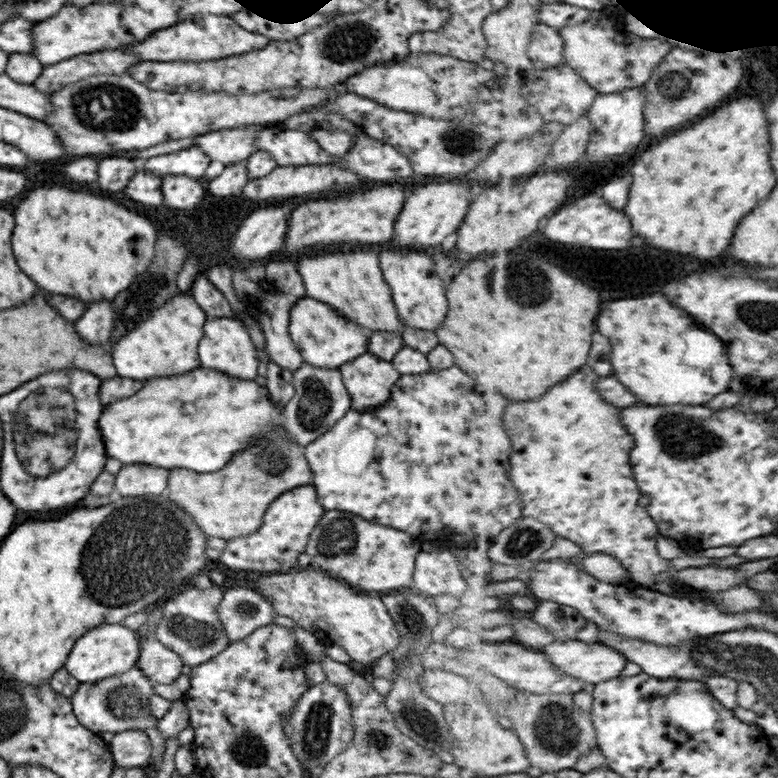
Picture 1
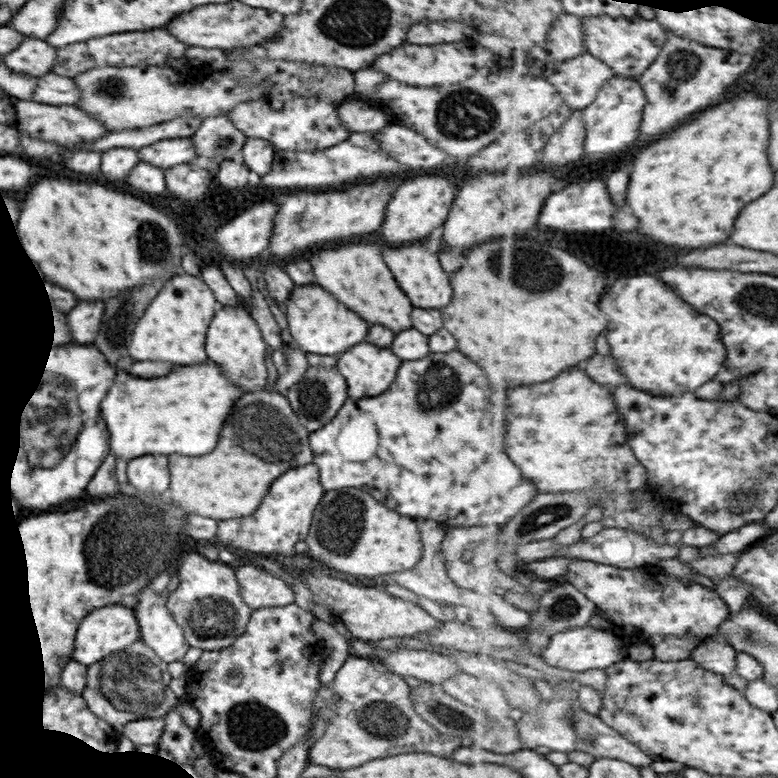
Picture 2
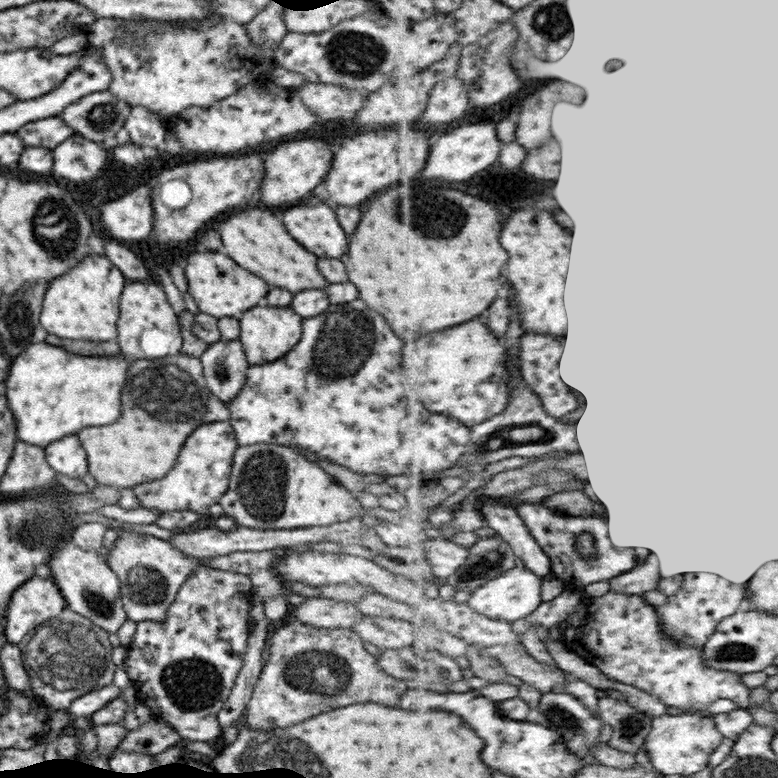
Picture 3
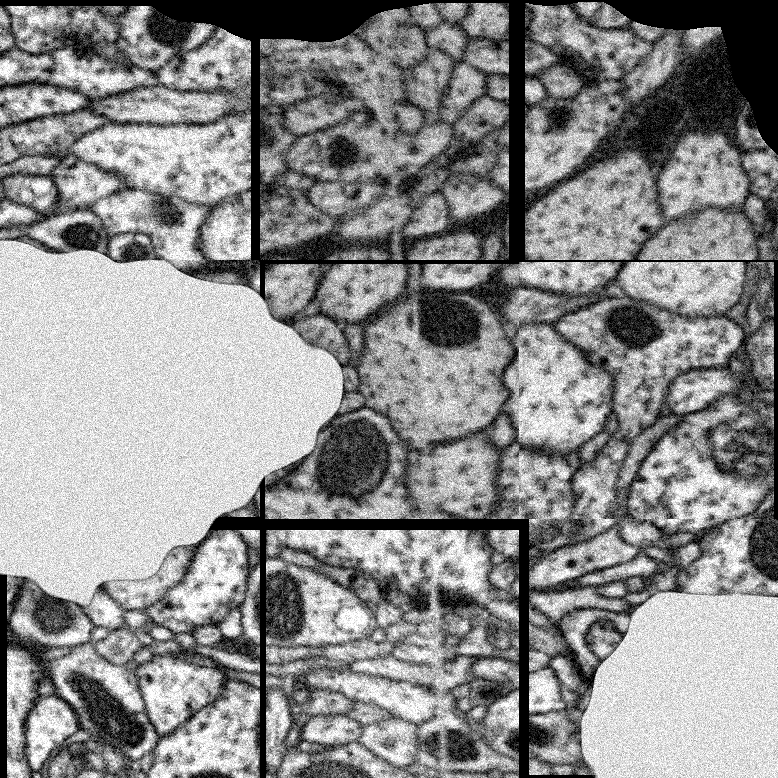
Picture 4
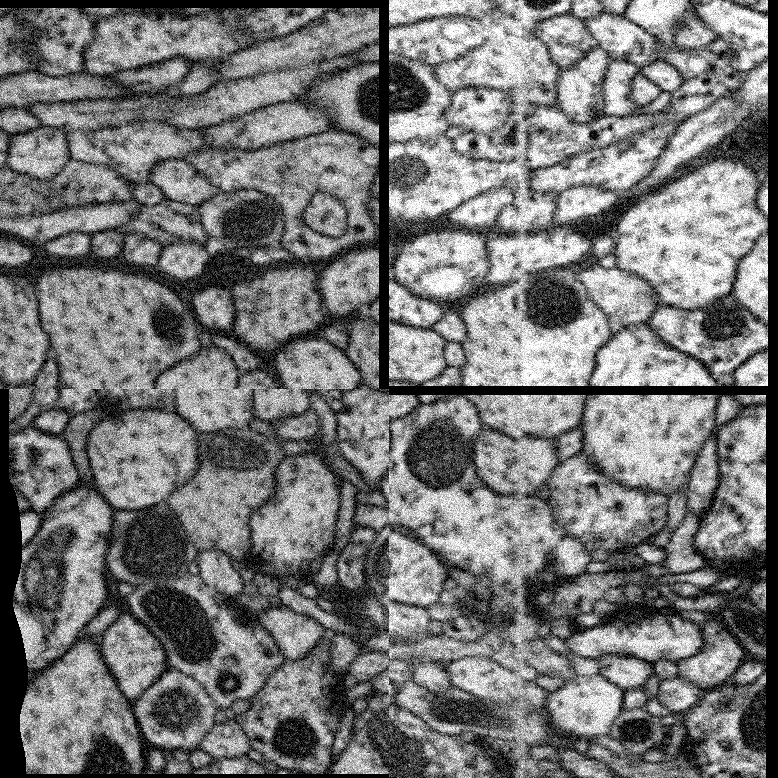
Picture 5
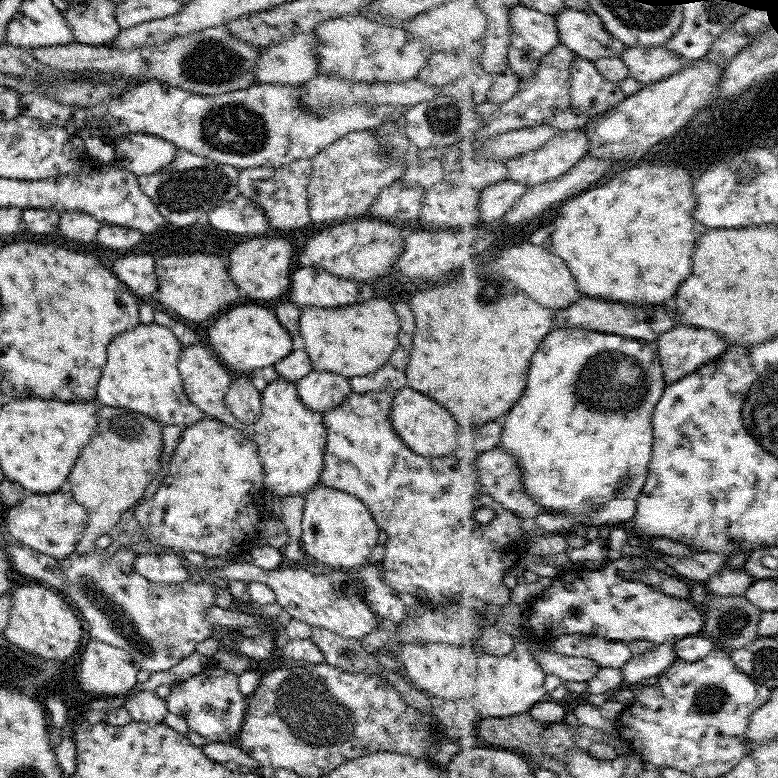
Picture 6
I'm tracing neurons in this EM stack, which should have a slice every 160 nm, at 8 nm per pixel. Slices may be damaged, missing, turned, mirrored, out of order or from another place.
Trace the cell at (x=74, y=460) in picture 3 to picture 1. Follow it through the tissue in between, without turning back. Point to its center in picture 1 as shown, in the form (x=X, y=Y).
(x=133, y=481)

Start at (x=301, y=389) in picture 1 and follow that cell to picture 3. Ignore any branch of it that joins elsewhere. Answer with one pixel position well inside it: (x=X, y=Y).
(x=224, y=368)

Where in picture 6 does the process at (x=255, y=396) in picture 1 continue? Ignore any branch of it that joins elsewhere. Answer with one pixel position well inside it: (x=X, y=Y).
(x=37, y=443)

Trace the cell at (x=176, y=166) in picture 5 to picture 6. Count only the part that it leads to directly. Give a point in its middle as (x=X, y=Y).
(x=140, y=154)

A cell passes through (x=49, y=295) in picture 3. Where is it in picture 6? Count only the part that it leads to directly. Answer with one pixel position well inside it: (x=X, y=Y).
(x=141, y=374)

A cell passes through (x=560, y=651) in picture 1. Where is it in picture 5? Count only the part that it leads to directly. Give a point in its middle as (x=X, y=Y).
(x=587, y=706)

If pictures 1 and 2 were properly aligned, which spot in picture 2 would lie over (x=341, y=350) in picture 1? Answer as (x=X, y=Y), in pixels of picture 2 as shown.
(x=349, y=331)

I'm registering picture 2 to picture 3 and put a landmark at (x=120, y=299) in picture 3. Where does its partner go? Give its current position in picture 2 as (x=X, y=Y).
(x=212, y=330)

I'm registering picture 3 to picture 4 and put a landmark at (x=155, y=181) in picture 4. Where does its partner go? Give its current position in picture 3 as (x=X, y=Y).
(x=163, y=68)

